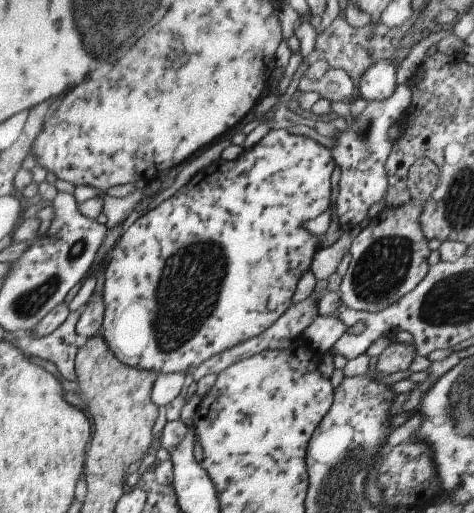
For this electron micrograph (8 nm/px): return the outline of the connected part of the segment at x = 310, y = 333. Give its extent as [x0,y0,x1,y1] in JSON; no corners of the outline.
[303,315,347,354]

